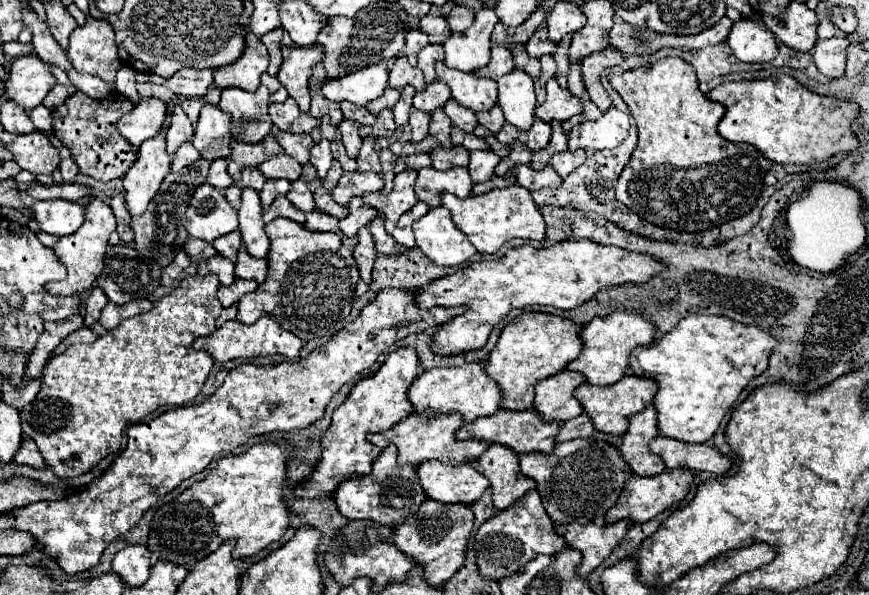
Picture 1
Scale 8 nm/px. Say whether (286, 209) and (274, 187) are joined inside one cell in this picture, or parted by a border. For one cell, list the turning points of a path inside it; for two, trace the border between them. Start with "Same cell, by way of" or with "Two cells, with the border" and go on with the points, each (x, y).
Two cells, with the border (264, 208), (269, 208), (271, 206), (271, 203), (273, 203), (273, 201), (279, 195), (286, 195)

